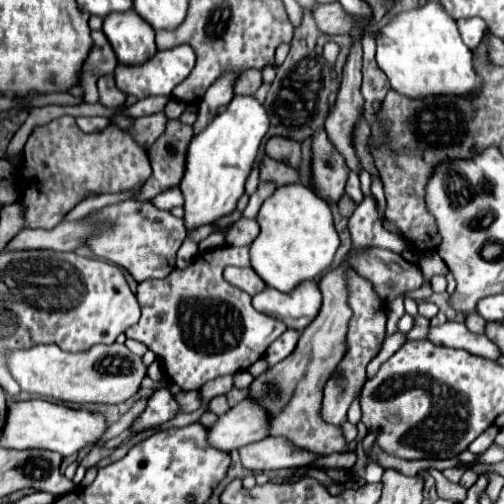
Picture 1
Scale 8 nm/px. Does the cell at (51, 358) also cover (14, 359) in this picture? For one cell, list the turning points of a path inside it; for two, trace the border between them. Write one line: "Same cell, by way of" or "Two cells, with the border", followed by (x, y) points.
Same cell, by way of (32, 361)

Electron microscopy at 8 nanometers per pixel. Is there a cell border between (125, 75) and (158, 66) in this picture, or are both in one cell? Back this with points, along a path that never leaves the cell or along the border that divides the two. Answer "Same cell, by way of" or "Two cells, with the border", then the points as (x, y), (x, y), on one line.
Same cell, by way of (141, 72)

